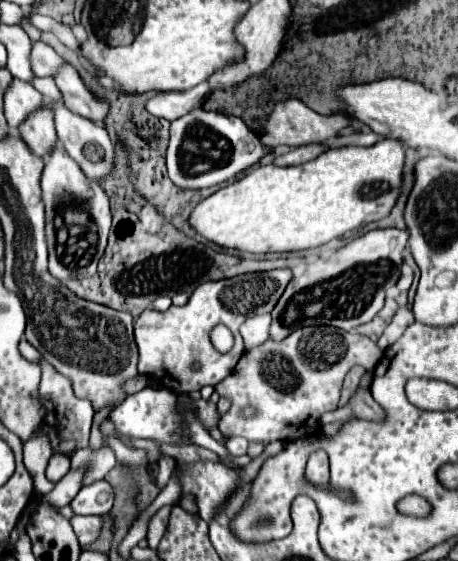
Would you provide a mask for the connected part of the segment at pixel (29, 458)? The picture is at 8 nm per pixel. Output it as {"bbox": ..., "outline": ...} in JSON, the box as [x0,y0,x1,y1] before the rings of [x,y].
{"bbox":[24,432,54,494],"outline":[[[34,432],[34,436],[24,444],[24,466],[30,472],[30,476],[34,480],[34,488],[40,494],[46,494],[54,488],[54,484],[48,482],[46,474],[44,474],[50,456],[52,456],[52,450],[50,450],[48,440]]]}

